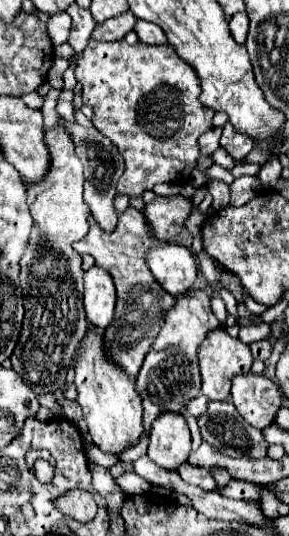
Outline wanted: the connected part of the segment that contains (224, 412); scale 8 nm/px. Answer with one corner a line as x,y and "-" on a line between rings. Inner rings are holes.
209,401
207,411
197,419
205,443
215,445
227,457
261,459
267,441
261,431
247,425
231,401

